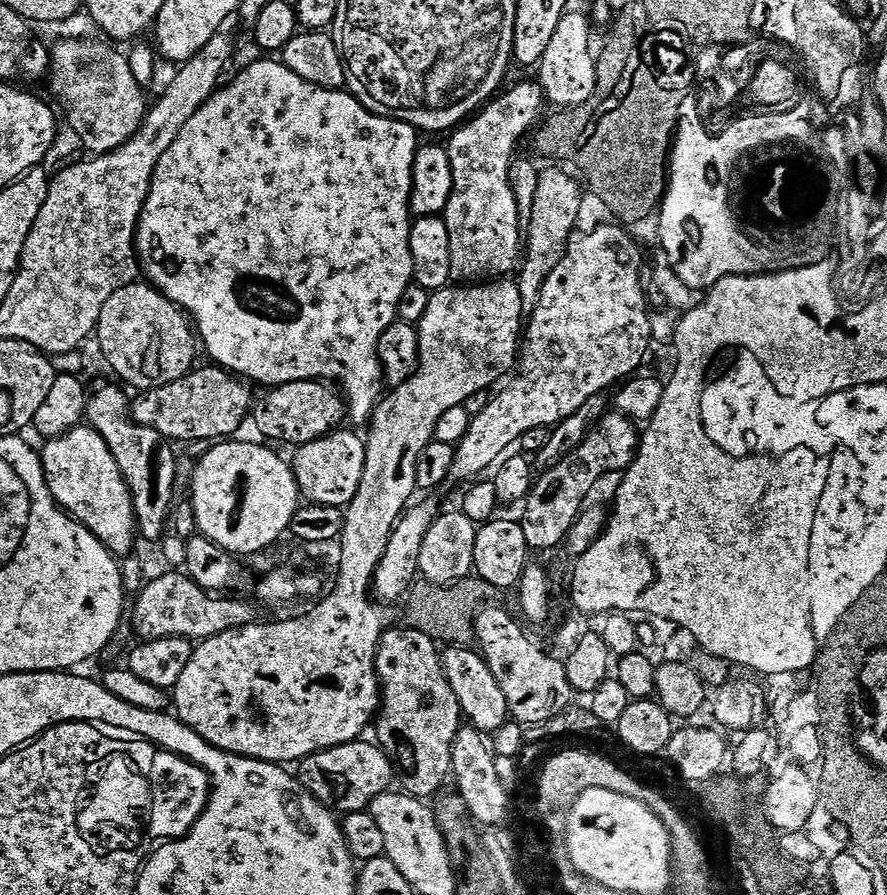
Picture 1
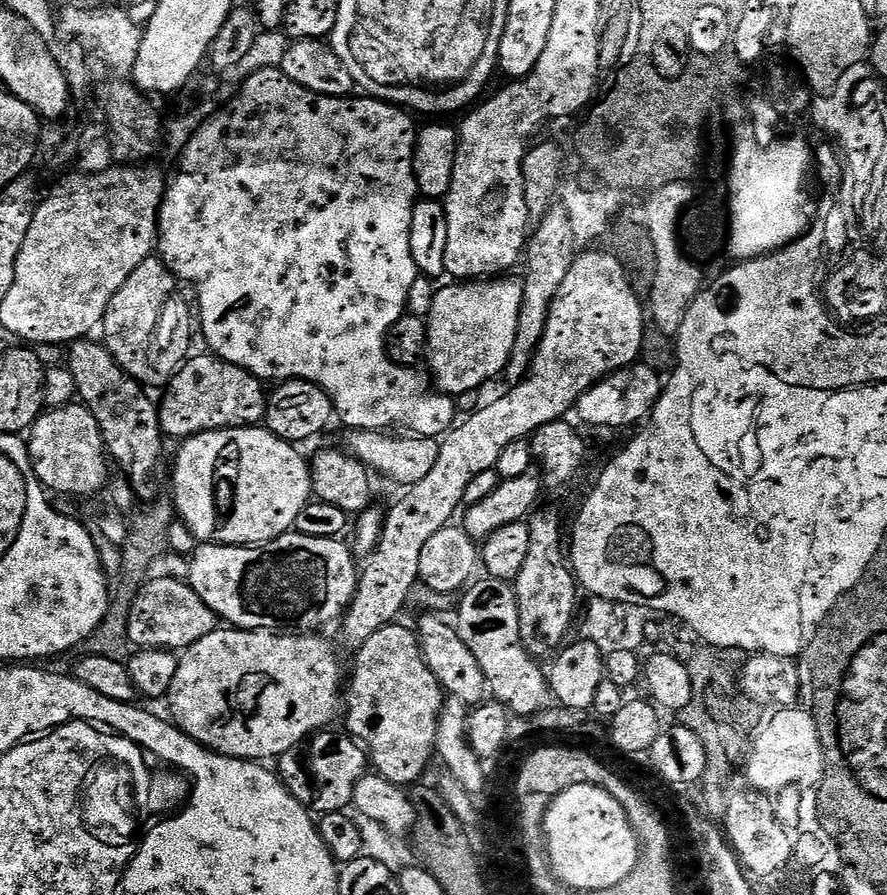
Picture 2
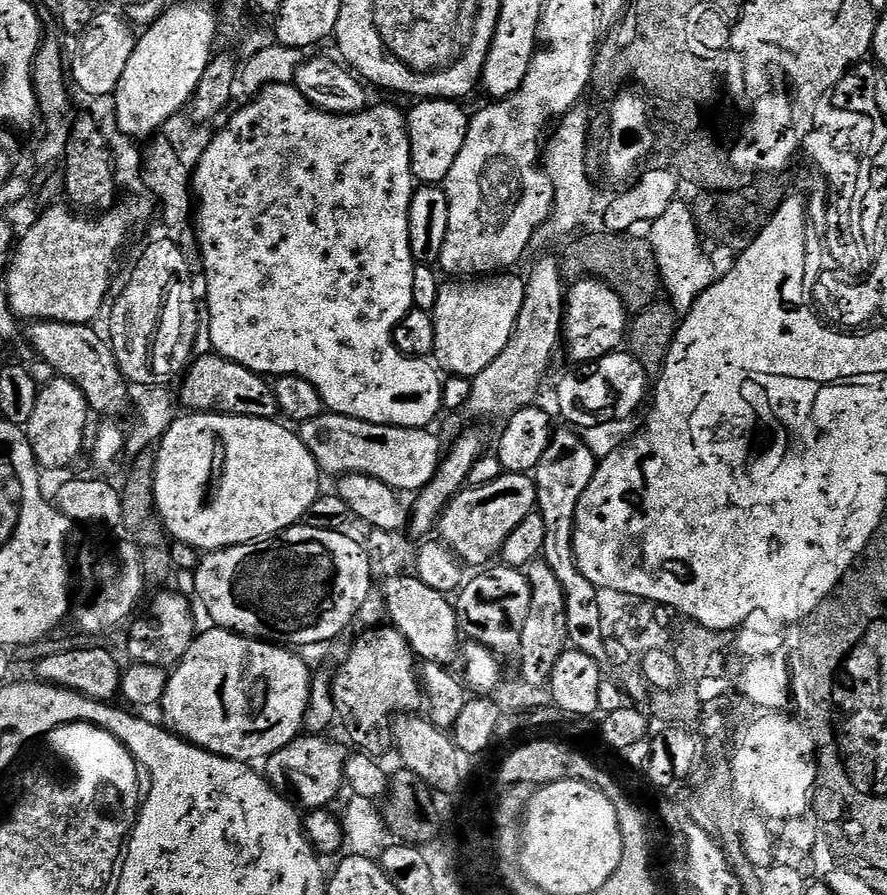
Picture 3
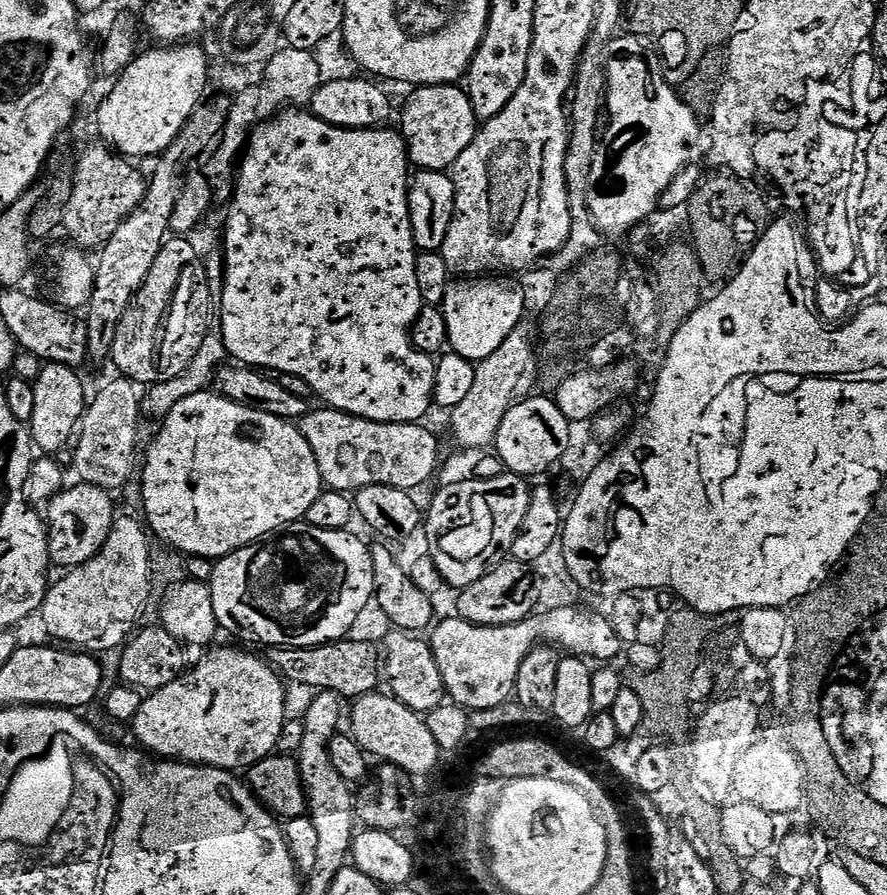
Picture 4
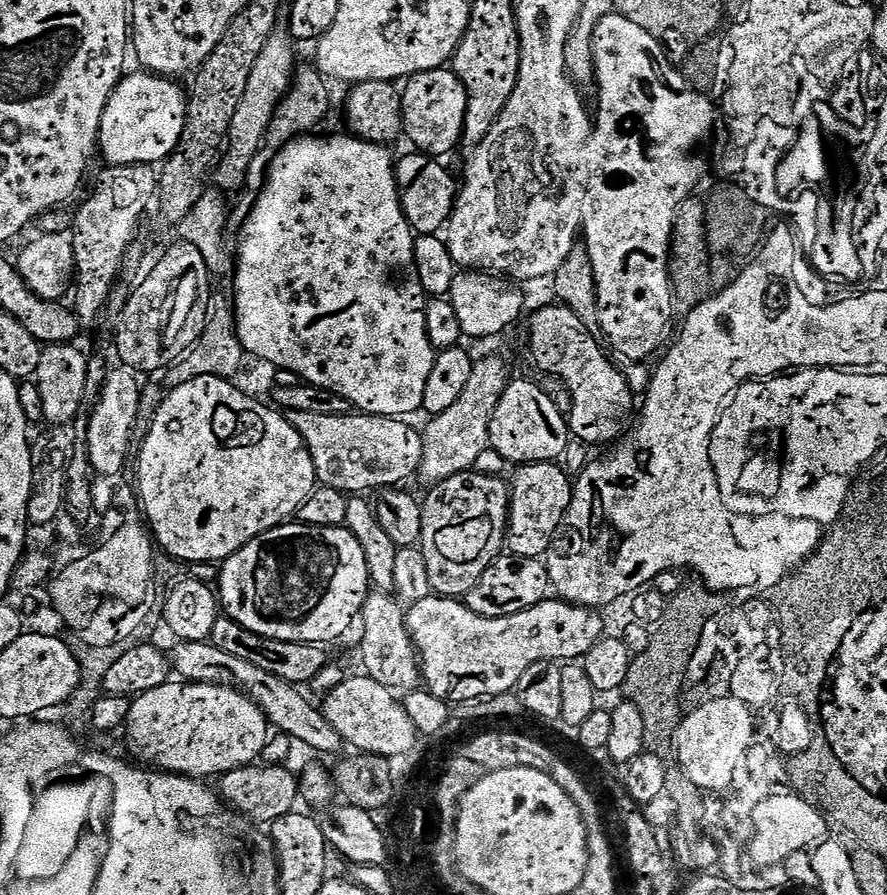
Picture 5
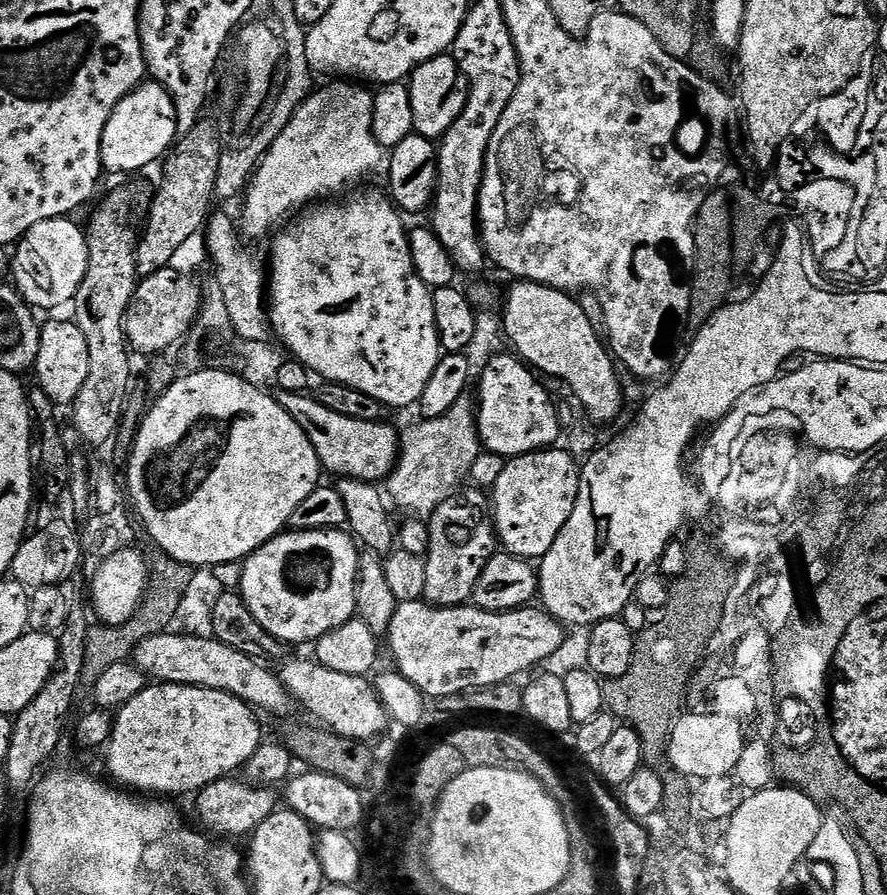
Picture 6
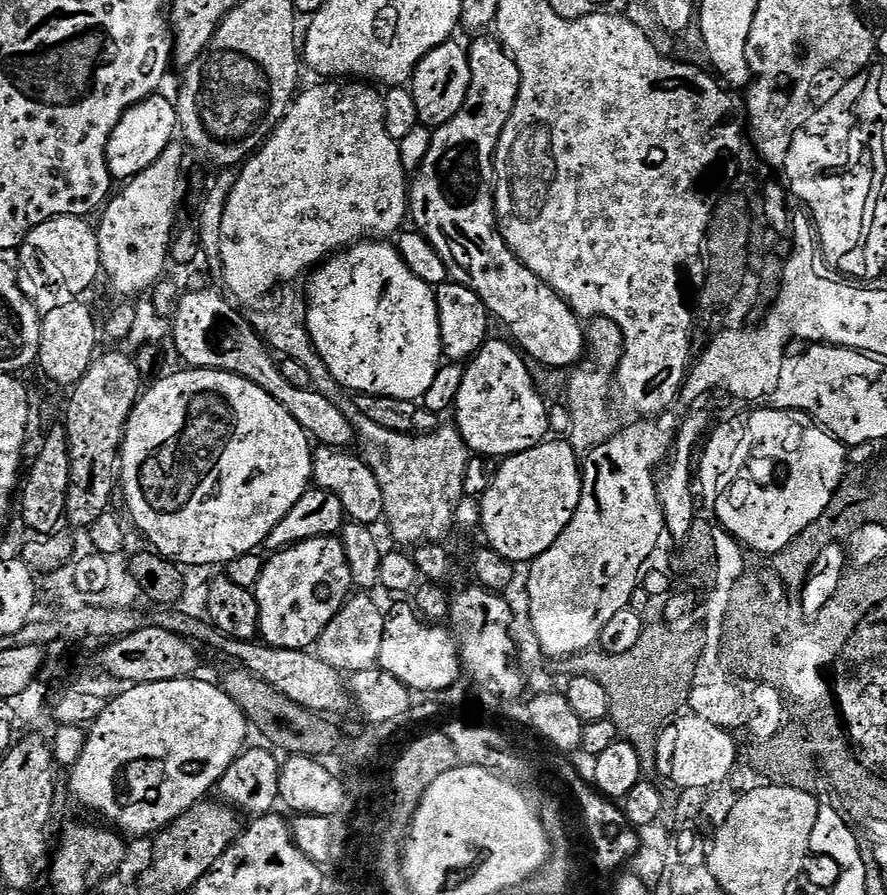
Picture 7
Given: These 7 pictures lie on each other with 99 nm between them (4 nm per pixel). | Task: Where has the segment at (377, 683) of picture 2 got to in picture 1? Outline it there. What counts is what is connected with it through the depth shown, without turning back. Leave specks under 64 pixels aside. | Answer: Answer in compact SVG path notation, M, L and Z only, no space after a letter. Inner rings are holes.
M407 626L392 631L385 631L376 650L376 675L382 689L382 708L384 704L378 740L393 753L403 748L412 751L412 773L403 791L417 798L435 797L441 791L439 788L444 779L452 776L452 748L458 742L462 727L460 703L454 690L450 690L442 652L436 641Z

